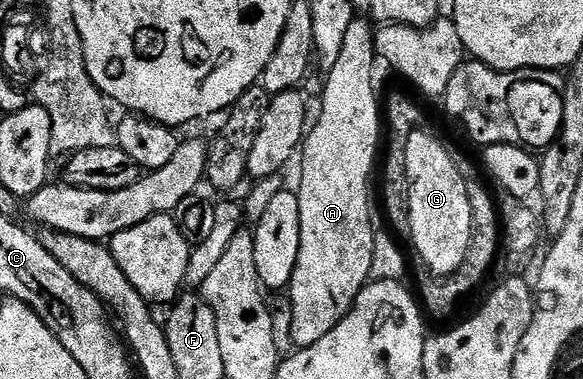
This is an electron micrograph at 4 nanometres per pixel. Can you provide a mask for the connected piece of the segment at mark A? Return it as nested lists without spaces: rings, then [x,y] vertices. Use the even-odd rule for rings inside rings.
[[[355,20],[347,29],[346,38],[343,41],[342,52],[339,53],[338,60],[335,61],[334,68],[326,74],[328,83],[324,86],[324,99],[320,102],[320,115],[315,115],[314,121],[311,123],[310,129],[307,131],[306,137],[302,143],[302,155],[304,159],[300,162],[300,187],[298,193],[300,195],[300,251],[298,252],[298,260],[294,268],[294,276],[292,282],[286,291],[288,302],[291,303],[293,310],[293,344],[296,348],[305,346],[313,346],[318,344],[318,340],[322,340],[322,336],[326,336],[337,326],[340,321],[346,317],[352,305],[356,303],[356,297],[360,295],[361,290],[368,285],[371,276],[371,257],[374,256],[374,240],[377,231],[372,228],[372,210],[368,207],[368,177],[372,174],[372,165],[377,165],[378,154],[376,158],[376,145],[382,142],[382,106],[376,103],[376,86],[372,83],[372,73],[378,67],[378,55],[376,53],[376,35],[374,26],[368,20]]]

